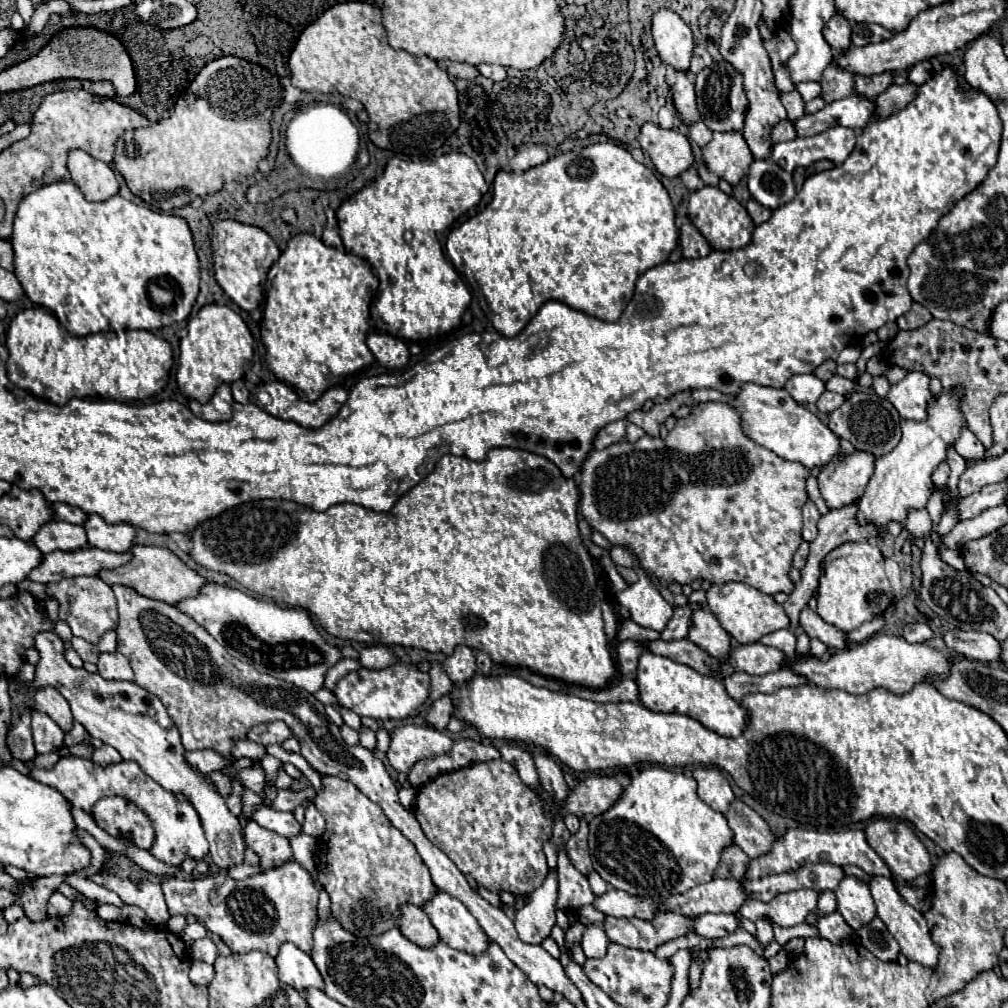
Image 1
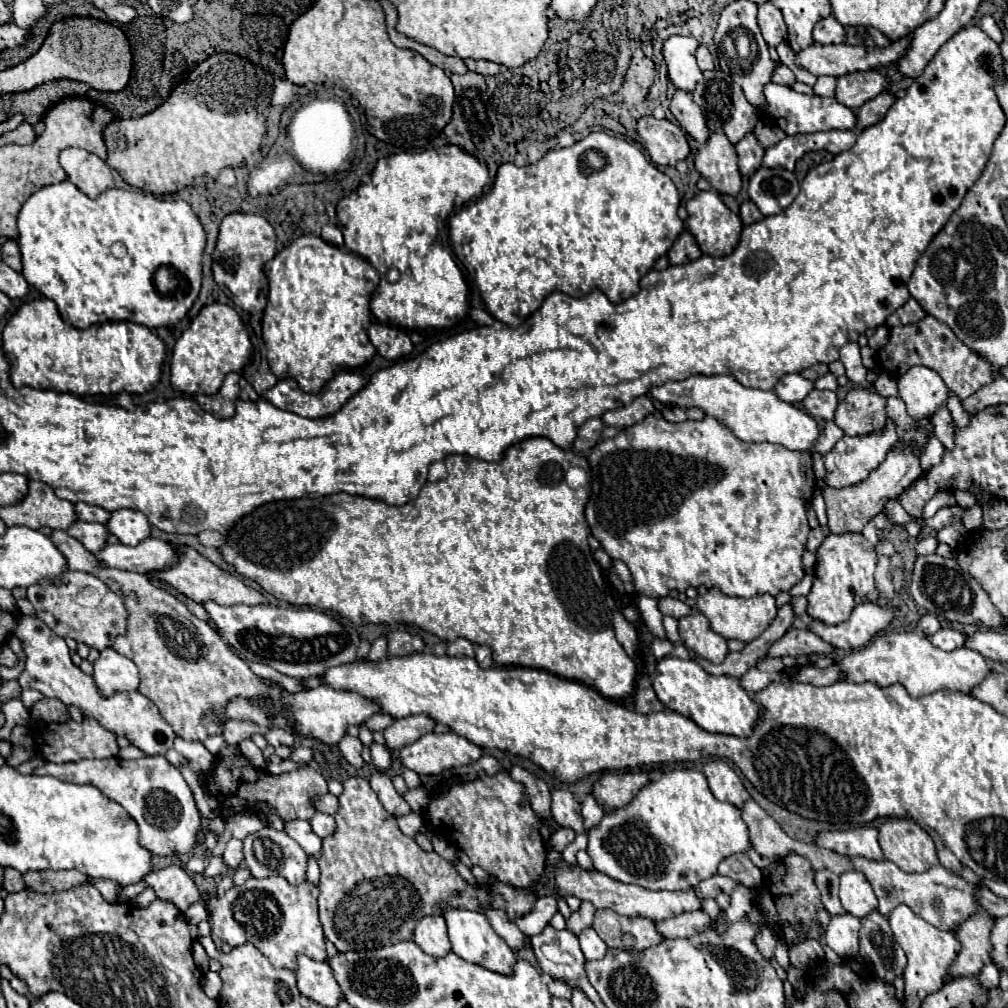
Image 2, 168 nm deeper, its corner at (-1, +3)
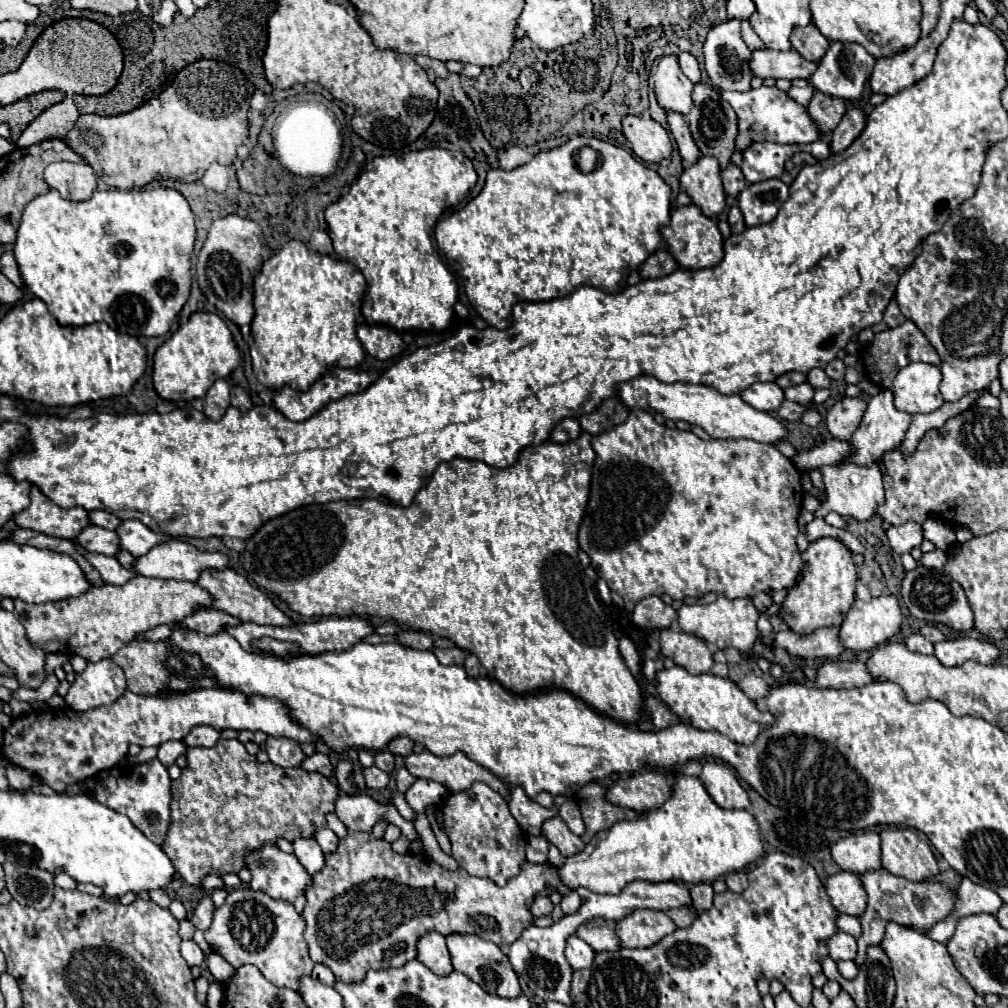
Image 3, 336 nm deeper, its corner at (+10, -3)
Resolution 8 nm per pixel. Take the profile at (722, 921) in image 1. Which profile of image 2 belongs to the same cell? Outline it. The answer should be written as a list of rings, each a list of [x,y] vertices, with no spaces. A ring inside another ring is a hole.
[[[704,910],[684,912],[680,916],[658,922],[658,932],[664,938],[692,938],[704,932],[712,924],[712,918]]]

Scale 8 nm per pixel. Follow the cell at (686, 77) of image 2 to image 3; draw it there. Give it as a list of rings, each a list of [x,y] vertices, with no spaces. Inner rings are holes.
[[[663,56],[655,72],[655,96],[661,108],[687,116],[693,108],[693,82],[681,72],[677,56]]]

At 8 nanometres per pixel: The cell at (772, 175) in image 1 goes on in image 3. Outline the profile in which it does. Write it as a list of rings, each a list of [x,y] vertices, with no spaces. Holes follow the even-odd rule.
[[[777,178],[751,184],[739,194],[739,208],[747,226],[759,226],[771,222],[781,204],[789,198],[789,188]]]

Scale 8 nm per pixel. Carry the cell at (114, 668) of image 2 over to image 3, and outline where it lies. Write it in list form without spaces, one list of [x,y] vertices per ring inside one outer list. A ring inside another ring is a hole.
[[[105,658],[99,662],[89,662],[85,672],[77,674],[65,702],[73,710],[85,712],[113,704],[125,692],[125,688],[127,684],[123,670],[111,658]]]

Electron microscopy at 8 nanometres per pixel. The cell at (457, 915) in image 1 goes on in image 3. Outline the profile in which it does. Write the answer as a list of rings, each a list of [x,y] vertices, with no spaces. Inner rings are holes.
[[[451,934],[447,936],[447,948],[453,958],[453,968],[469,976],[469,980],[477,982],[479,986],[483,986],[485,992],[499,994],[503,998],[517,998],[521,994],[519,978],[497,944],[489,944],[487,940],[481,940],[479,936],[473,934]]]

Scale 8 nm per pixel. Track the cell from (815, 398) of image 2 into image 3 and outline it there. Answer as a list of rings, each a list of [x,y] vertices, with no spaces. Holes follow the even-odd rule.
[[[785,400],[785,402],[777,408],[777,416],[779,416],[781,420],[789,420],[789,422],[793,422],[793,420],[799,420],[799,418],[801,418],[801,414],[803,414],[805,408],[807,408],[807,406],[803,406],[803,404]]]

